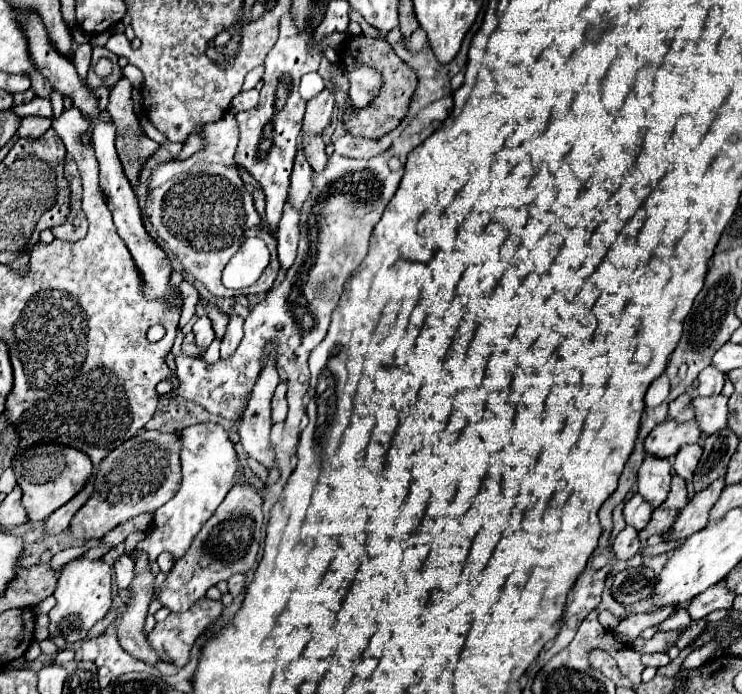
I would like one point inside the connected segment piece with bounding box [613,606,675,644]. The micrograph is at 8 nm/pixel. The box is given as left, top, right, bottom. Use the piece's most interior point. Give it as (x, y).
(632, 626)

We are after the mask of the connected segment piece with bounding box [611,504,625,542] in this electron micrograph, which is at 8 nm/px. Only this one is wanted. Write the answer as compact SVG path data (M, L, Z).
M619 504L619 506L615 506L615 510L613 510L613 534L611 534L611 542L613 542L613 538L615 538L623 528L625 528L625 522L623 522L623 504Z

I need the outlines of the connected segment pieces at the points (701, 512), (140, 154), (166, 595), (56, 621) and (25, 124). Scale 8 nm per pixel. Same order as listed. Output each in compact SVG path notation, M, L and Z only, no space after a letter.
M719 478L713 484L709 484L705 490L697 492L695 498L691 498L687 502L687 506L679 512L671 530L667 534L663 534L663 540L685 540L691 534L695 534L697 530L703 530L707 526L711 506L717 502L723 488L725 488L723 478Z
M121 78L115 84L107 110L113 118L113 124L117 126L115 146L119 160L123 164L123 172L129 178L131 186L135 188L139 184L139 174L143 170L143 164L157 152L159 144L147 138L145 132L141 130L141 124L133 112L131 82L127 78Z
M251 484L233 486L225 502L219 504L215 514L203 524L189 550L175 560L165 582L159 586L157 600L167 606L171 612L185 612L205 596L205 592L221 580L229 580L233 574L245 574L257 558L263 514L261 514L261 494Z
M75 558L69 564L65 564L61 578L57 582L55 590L57 604L49 612L49 634L63 636L69 644L85 640L89 630L107 616L113 592L111 592L111 566L103 560L87 560L87 558Z
M25 116L19 126L19 136L23 138L39 138L51 128L51 118L39 118L39 116Z

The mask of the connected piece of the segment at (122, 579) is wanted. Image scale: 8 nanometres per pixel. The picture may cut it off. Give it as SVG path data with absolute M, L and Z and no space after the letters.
M121 554L115 560L113 570L115 570L115 582L117 582L117 586L121 590L125 590L131 584L131 578L135 576L135 572L133 572L133 558L129 554Z

